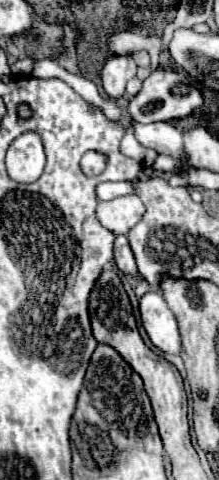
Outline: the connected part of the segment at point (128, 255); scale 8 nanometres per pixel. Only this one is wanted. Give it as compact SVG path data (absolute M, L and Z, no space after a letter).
M116 235L116 241L114 241L114 261L118 265L118 269L126 275L136 275L138 269L136 269L136 261L134 261L134 255L132 255L132 249L128 245L128 239L126 235Z

